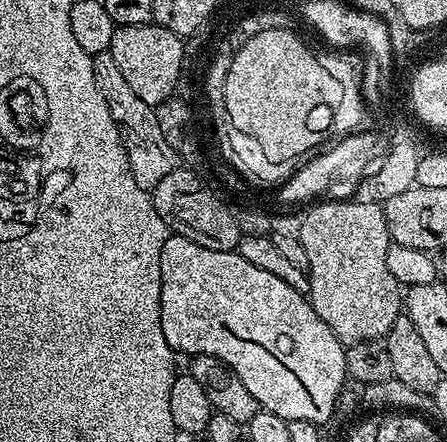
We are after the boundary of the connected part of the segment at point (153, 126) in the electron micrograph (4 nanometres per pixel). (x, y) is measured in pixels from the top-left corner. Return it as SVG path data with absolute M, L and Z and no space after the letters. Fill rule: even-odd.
M110 51L92 55L91 60L93 61L93 77L97 81L99 91L105 97L105 105L119 130L119 141L127 154L133 181L137 181L141 189L150 193L157 185L157 181L165 177L165 173L175 170L177 166L175 151L169 149L169 141L161 137L161 125L157 125L155 108L145 105L145 101L141 101L141 97L137 97L137 93L129 89L129 84L125 82L125 77L121 77L121 69L117 69Z

